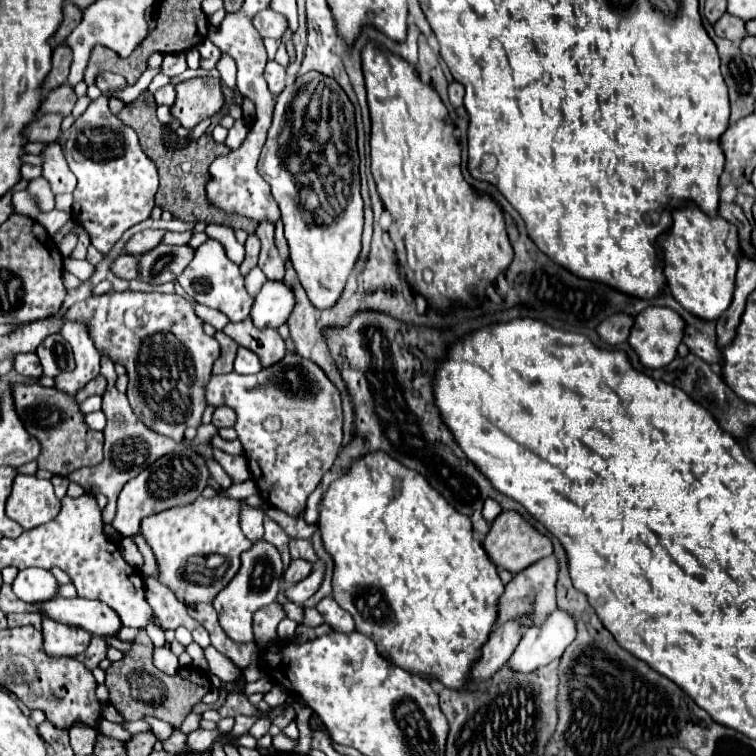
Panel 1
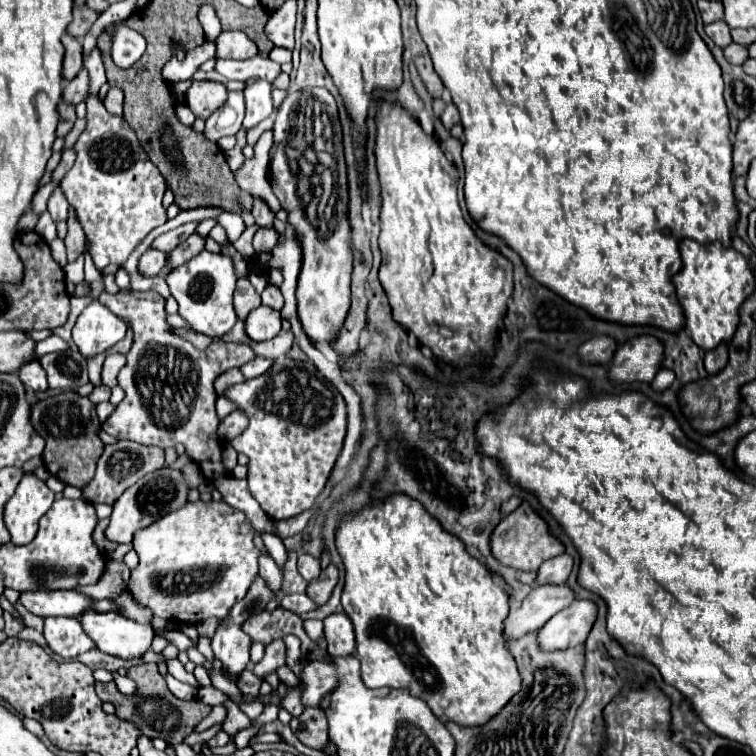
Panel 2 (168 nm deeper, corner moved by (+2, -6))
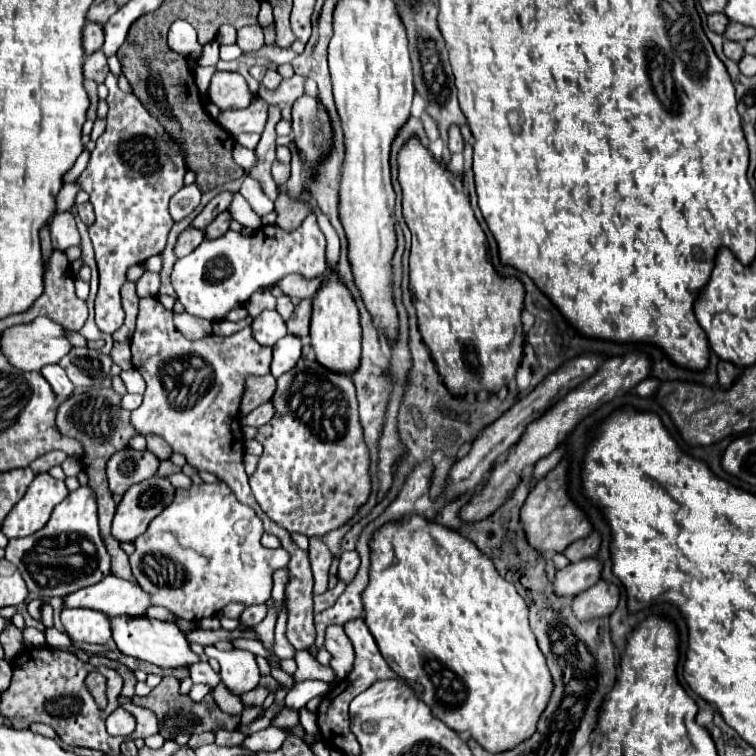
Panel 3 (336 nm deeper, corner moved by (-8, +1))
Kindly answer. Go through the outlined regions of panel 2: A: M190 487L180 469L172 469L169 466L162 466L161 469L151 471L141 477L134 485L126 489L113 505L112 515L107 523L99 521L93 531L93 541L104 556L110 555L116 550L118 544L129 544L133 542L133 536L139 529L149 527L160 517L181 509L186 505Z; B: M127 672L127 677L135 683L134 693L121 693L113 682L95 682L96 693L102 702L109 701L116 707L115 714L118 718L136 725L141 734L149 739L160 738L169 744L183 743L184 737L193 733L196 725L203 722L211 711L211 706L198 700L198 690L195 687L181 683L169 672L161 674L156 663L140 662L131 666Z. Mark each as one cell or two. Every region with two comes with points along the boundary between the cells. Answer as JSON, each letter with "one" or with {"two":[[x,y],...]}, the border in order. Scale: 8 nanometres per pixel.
{"A":{"two":[[107,523],[104,534],[110,540],[119,543]]},"B":{"two":[[163,674],[162,678],[167,687],[179,698],[196,698]]}}

